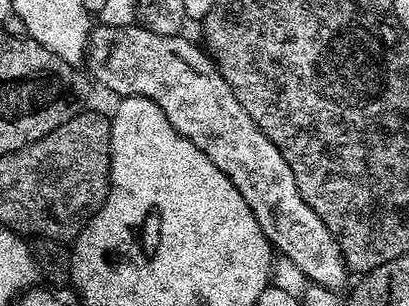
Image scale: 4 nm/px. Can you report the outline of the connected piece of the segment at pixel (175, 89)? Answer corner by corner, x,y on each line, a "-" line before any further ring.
97,23
89,30
88,65
92,80
101,81
102,87
117,93
118,98
142,97
151,99
151,103
158,105
167,115
171,127
175,127
179,135
191,139
191,143
195,143
195,147
199,147
199,151
203,151
203,155
207,155
207,159
211,159
211,163
215,163
215,167
219,167
219,171
223,171
223,175
227,175
231,183
235,183
235,191
239,191
239,195
247,199
247,207
251,207
270,245
280,256
291,259
307,277
308,282
322,285
325,289
344,290
344,285
351,278
351,270
345,265
339,243
331,235
331,231
327,231
323,219
319,219
319,215
315,215
315,211
311,211
311,207
303,199
295,183
295,175
287,159
283,159
279,147
275,147
275,143
271,143
271,139
267,139
267,135
259,131
251,115
243,111
239,99
235,99
231,87
217,69
216,61
204,48
201,50
195,42
188,41
185,35
159,35
140,23
123,27

